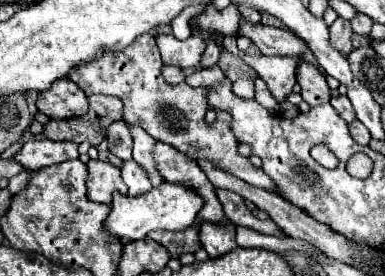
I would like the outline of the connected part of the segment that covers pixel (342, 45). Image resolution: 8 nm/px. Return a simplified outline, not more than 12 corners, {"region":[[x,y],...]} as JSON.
{"region":[[350,20],[330,26],[330,42],[342,54],[352,52]]}

